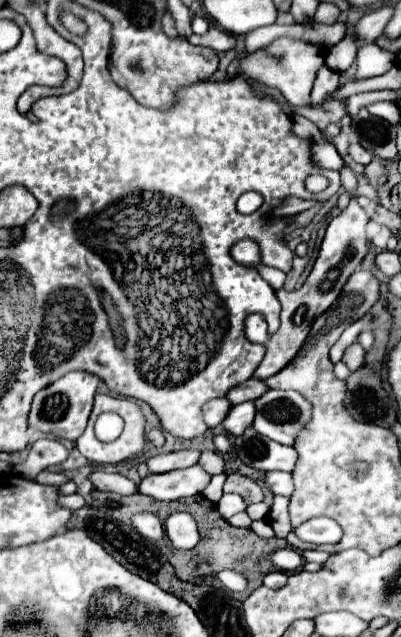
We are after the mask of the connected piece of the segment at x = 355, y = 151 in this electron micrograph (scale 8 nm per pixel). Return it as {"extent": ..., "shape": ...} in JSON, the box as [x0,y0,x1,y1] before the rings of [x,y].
{"extent":[350,143,372,165],"shape":[[[352,143],[352,145],[350,145],[350,155],[352,155],[352,159],[354,159],[356,163],[362,163],[362,165],[368,165],[368,163],[372,161],[372,153],[366,151],[360,143]]]}

